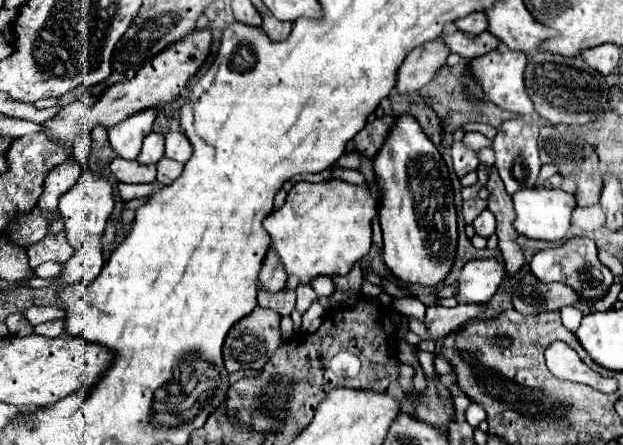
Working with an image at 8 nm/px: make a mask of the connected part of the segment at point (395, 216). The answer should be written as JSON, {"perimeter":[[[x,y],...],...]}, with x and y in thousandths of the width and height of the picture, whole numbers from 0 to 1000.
{"perimeter":[[[642,261],[626,292],[613,337],[600,355],[600,382],[613,427],[613,458],[610,458],[610,508],[616,530],[613,580],[623,607],[652,638],[674,638],[674,643],[703,643],[716,629],[729,580],[732,580],[732,548],[735,548],[735,485],[729,463],[729,431],[719,396],[719,378],[693,324],[693,315],[677,297],[671,274],[658,261]]]}

